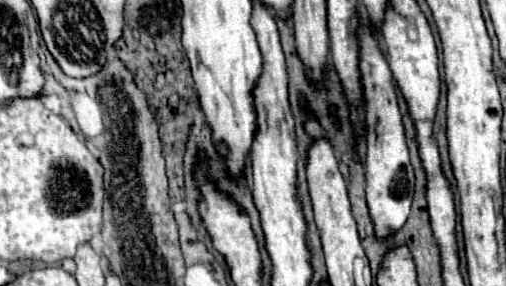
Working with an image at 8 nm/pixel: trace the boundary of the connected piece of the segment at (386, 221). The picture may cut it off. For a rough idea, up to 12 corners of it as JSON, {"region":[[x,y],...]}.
{"region":[[360,28],[366,200],[376,240],[396,234],[414,170],[380,42]]}

